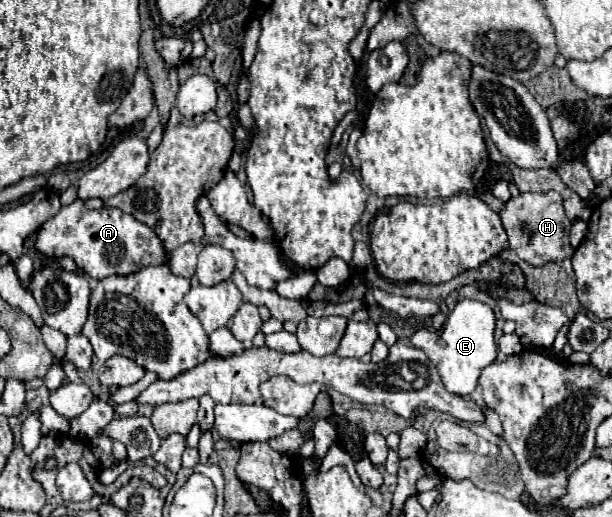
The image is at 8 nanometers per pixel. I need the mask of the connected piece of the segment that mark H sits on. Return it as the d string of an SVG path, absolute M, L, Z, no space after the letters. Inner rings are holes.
M558 192L520 194L516 198L510 198L504 204L500 218L510 238L510 248L532 266L544 266L546 262L558 262L574 254L574 248L568 240L572 222L564 212L562 196ZM522 224L526 224L526 228L522 228Z

